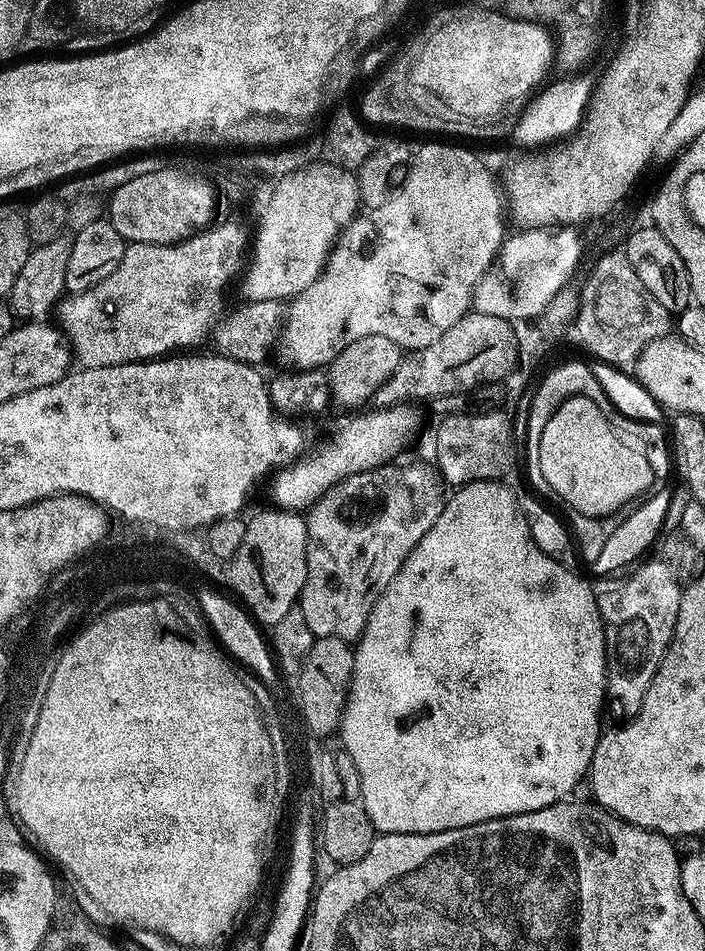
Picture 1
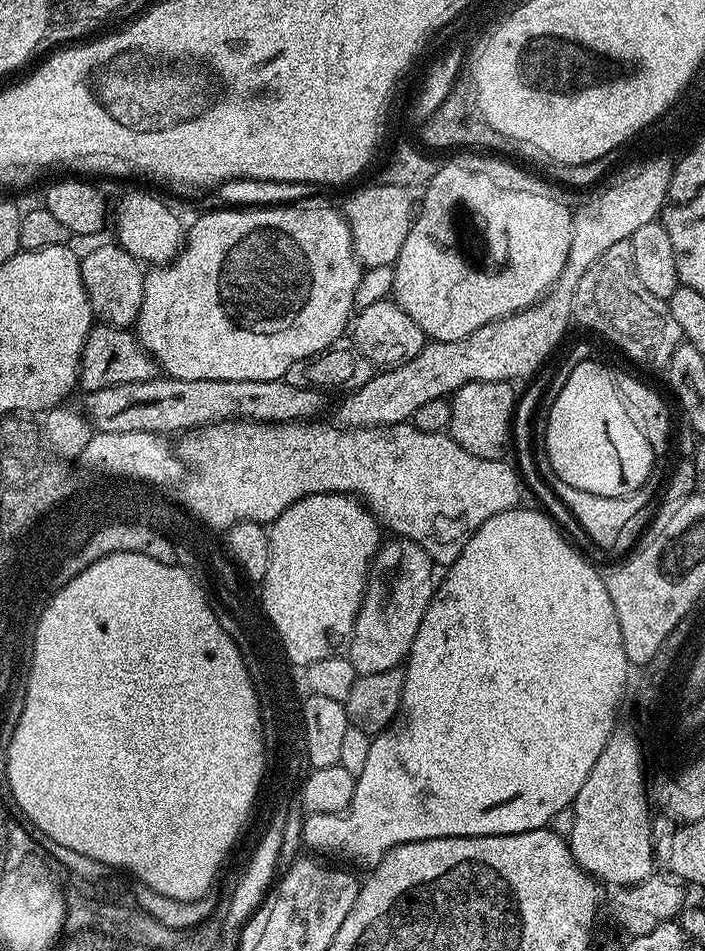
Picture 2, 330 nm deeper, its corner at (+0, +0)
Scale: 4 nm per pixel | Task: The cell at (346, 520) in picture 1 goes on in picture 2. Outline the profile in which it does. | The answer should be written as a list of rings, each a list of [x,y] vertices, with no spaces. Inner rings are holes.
[[[392,538],[389,544],[388,541],[381,543],[374,568],[356,615],[356,625],[346,644],[346,655],[361,676],[382,674],[401,667],[407,661],[414,634],[418,634],[418,626],[422,626],[422,618],[434,591],[432,560],[422,546],[413,544],[411,540]]]

